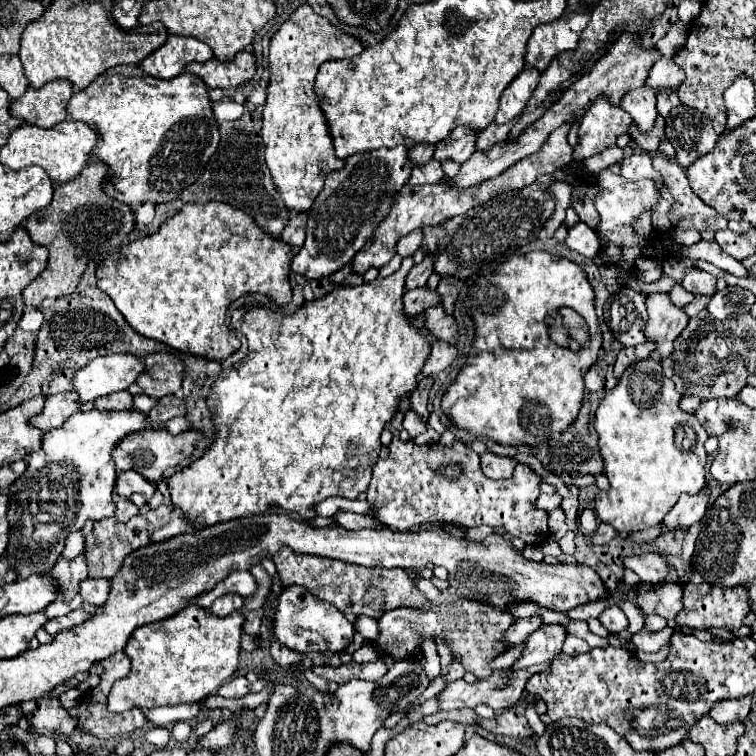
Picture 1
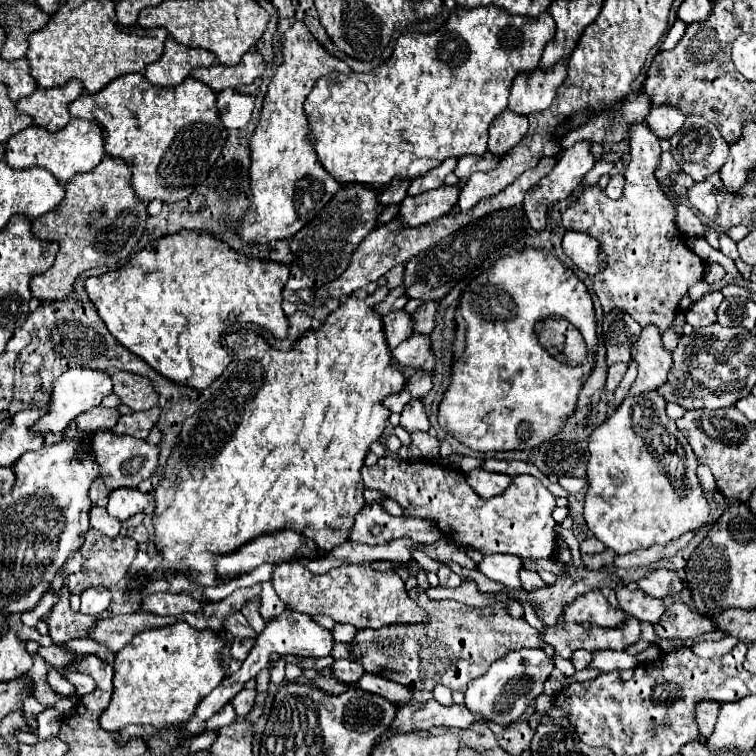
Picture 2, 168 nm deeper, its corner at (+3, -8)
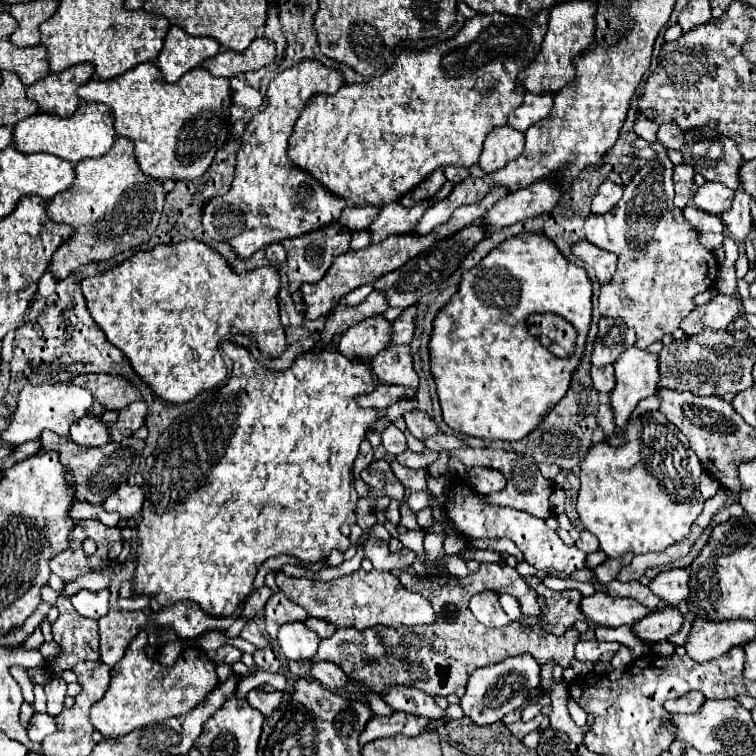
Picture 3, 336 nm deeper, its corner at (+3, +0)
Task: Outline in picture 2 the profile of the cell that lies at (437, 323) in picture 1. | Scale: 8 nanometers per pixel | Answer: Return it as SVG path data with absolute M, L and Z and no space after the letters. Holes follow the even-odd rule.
M413 333L409 339L405 339L395 351L393 359L403 367L417 367L425 371L435 369L435 355L431 349L431 339L421 333Z

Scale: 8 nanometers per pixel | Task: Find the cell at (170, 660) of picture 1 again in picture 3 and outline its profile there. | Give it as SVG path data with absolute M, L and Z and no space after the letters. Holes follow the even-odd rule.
M139 631L125 649L123 659L113 667L107 693L91 707L91 723L103 737L121 737L137 727L183 715L195 709L211 689L217 687L215 665L211 665L207 655L189 649L181 653L173 667L163 667L161 663L145 657L145 645L147 633Z

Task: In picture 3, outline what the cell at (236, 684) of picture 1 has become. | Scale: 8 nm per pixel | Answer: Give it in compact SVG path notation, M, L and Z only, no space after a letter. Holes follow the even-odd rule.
M253 689L247 693L247 701L251 701L251 705L255 705L255 709L259 709L263 715L271 715L275 709L279 709L281 701L283 701L283 693L281 691L261 691L261 689Z

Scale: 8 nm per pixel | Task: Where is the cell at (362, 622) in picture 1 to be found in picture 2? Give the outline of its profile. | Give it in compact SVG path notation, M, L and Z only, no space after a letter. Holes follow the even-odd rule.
M337 625L333 631L335 631L335 641L339 641L339 643L351 643L355 639L359 629L351 627L351 625Z

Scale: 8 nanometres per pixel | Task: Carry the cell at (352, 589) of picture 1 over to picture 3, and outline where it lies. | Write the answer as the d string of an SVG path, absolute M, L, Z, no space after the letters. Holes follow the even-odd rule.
M357 571L355 575L337 581L313 581L293 579L285 573L277 573L277 587L287 595L289 601L303 607L309 617L317 617L333 623L337 629L371 629L377 625L385 627L415 627L429 625L435 621L435 611L429 599L419 593L407 591L399 585L399 579L389 571Z

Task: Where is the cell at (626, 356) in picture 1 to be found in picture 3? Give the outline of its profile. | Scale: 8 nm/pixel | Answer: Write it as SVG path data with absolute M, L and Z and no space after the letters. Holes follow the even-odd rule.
M605 365L605 367L591 367L591 383L599 393L611 393L615 387L615 373L613 373L613 365Z

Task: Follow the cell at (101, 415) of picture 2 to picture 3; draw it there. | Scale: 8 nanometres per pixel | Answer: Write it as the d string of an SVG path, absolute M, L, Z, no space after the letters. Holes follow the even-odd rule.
M83 417L71 425L69 439L83 447L101 447L107 439L107 425L103 425L97 417Z

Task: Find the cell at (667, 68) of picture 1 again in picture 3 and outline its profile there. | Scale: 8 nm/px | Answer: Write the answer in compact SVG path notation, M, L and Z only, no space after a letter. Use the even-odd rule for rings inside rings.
M661 125L659 133L657 133L657 141L669 151L669 149L681 149L685 143L685 135L679 133L679 129L675 129L675 125Z

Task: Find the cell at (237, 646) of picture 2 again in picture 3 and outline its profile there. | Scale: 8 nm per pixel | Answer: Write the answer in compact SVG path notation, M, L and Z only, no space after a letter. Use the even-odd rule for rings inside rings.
M223 645L223 647L219 647L217 651L215 651L215 657L211 659L215 665L217 663L227 663L227 665L233 665L235 661L239 661L241 659L241 651L237 651L235 647L231 647L231 645Z

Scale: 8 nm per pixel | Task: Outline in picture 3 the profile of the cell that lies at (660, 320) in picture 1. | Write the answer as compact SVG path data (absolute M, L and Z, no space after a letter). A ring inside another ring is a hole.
M631 347L613 363L613 367L617 385L609 395L609 405L615 415L615 427L623 429L635 405L657 391L657 355Z

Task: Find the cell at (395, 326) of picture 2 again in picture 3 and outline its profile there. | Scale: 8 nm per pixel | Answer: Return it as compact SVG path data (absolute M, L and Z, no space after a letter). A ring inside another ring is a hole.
M381 315L353 325L341 343L341 353L351 361L369 361L389 345L391 323Z

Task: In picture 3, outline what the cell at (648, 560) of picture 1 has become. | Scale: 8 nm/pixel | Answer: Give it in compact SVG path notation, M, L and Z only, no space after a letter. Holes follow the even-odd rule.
M669 569L669 571L661 571L649 583L649 587L665 605L677 607L689 595L687 581L689 581L689 573L685 569Z

